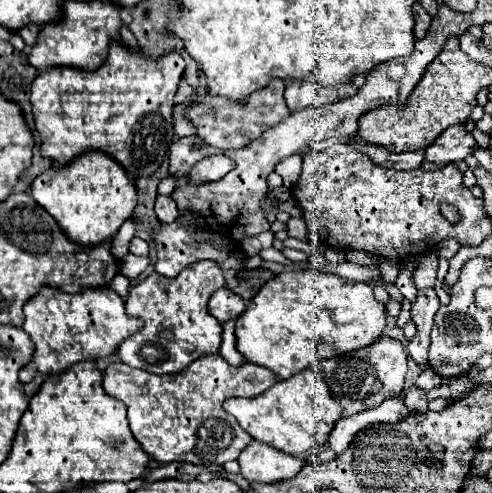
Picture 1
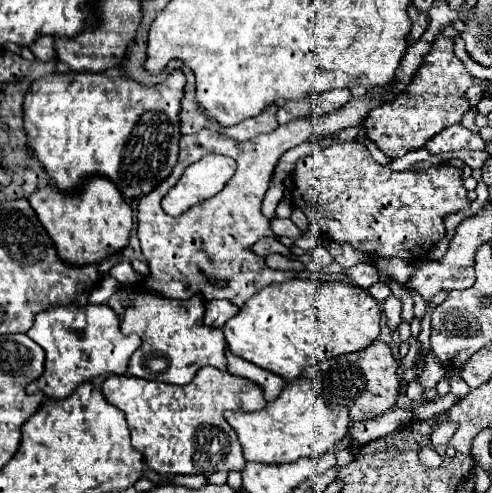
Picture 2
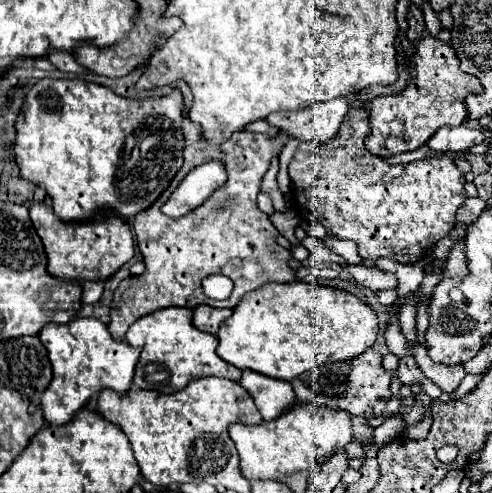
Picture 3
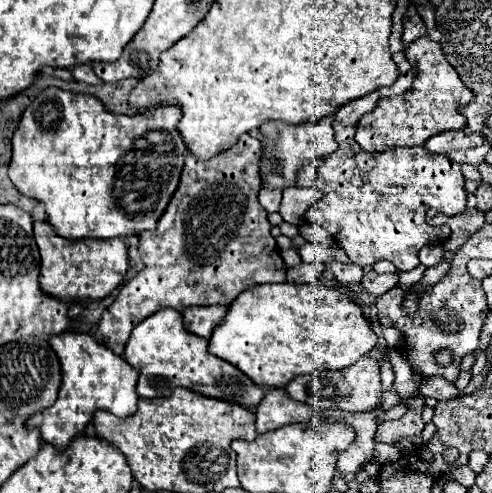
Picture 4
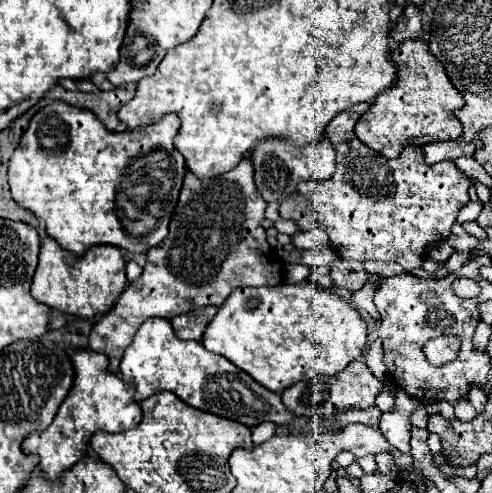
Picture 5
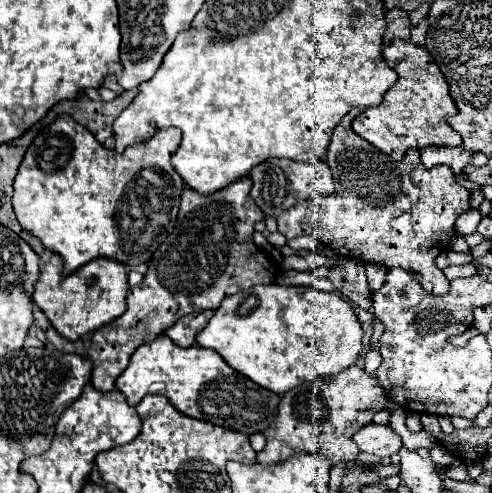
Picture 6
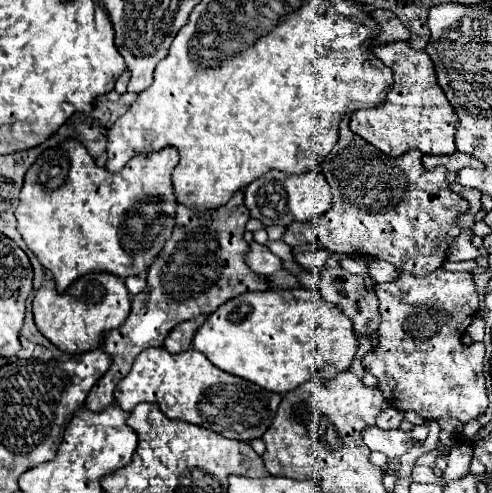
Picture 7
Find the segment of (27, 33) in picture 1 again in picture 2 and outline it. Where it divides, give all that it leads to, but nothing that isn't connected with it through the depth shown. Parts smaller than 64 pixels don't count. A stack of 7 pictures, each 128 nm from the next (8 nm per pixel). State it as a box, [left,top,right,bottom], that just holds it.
[30,36,54,60]

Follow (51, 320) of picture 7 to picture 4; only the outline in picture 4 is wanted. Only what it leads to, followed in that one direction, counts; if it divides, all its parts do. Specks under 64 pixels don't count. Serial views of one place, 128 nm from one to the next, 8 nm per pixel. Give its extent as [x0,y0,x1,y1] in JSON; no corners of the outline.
[34,220,128,302]

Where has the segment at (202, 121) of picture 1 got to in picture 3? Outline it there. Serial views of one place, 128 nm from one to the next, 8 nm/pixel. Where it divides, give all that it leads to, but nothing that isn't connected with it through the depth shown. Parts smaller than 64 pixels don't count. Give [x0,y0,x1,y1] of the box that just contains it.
[244,120,278,136]

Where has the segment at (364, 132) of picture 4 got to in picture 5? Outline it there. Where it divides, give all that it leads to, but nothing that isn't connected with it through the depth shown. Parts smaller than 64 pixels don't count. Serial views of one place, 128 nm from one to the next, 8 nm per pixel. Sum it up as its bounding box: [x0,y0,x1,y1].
[354,40,464,158]

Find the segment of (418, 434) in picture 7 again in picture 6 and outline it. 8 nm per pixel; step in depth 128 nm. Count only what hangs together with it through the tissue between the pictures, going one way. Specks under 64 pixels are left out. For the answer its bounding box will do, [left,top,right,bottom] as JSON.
[352,424,402,458]

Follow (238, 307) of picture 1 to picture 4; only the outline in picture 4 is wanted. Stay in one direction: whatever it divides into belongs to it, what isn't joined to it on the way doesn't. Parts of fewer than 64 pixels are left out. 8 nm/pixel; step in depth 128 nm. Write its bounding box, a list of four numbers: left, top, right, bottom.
[182,306,228,338]

